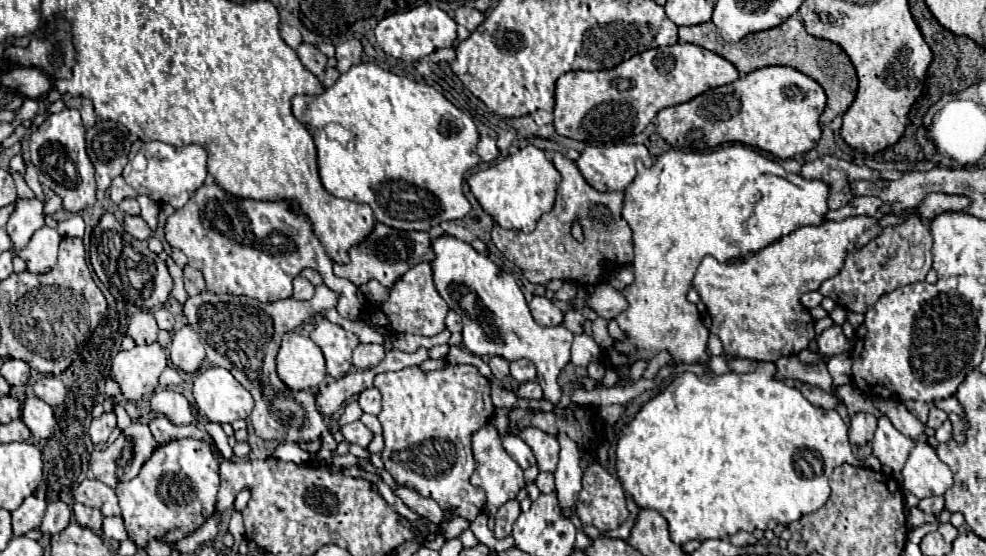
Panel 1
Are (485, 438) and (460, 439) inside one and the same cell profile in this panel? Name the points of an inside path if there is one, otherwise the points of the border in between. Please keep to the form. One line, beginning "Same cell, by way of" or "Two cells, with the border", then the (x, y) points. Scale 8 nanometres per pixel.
Two cells, with the border (486, 512), (486, 492), (484, 489), (470, 483), (471, 474), (475, 469), (475, 461), (473, 456), (471, 456), (471, 438), (476, 431), (489, 424)

